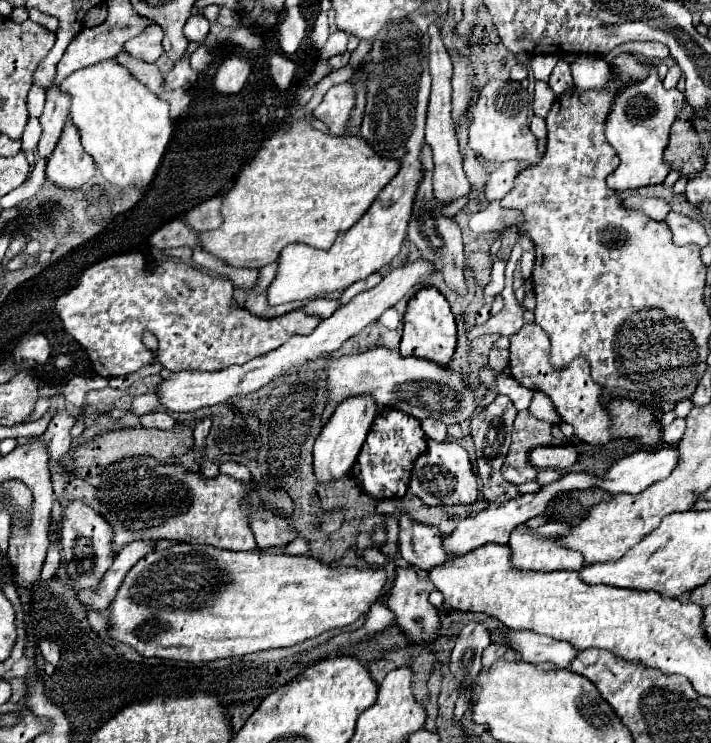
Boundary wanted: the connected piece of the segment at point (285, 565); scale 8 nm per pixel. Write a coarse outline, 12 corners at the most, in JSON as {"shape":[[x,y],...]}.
{"shape":[[175,544],[107,634],[145,658],[295,646],[385,600],[385,570]]}

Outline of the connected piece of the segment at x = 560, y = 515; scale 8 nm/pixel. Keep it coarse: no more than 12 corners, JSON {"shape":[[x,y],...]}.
{"shape":[[603,490],[561,494],[547,508],[555,522],[577,526],[605,500]]}

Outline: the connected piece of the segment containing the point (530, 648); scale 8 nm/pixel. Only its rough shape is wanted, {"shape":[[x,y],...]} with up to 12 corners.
{"shape":[[503,630],[525,662],[569,666],[577,648],[535,632]]}

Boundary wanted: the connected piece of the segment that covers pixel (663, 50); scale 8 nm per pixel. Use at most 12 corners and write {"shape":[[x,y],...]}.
{"shape":[[629,42],[603,56],[633,52],[649,60],[663,60],[669,48],[659,42]]}

